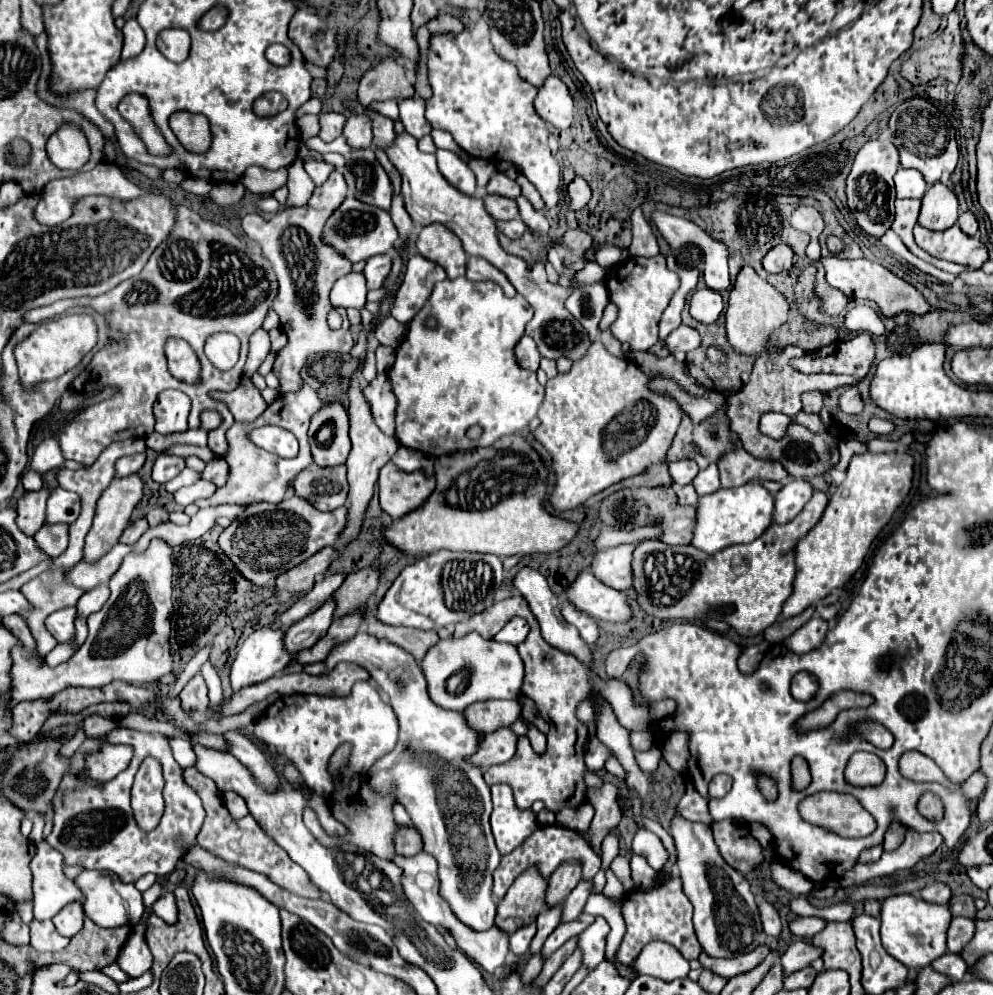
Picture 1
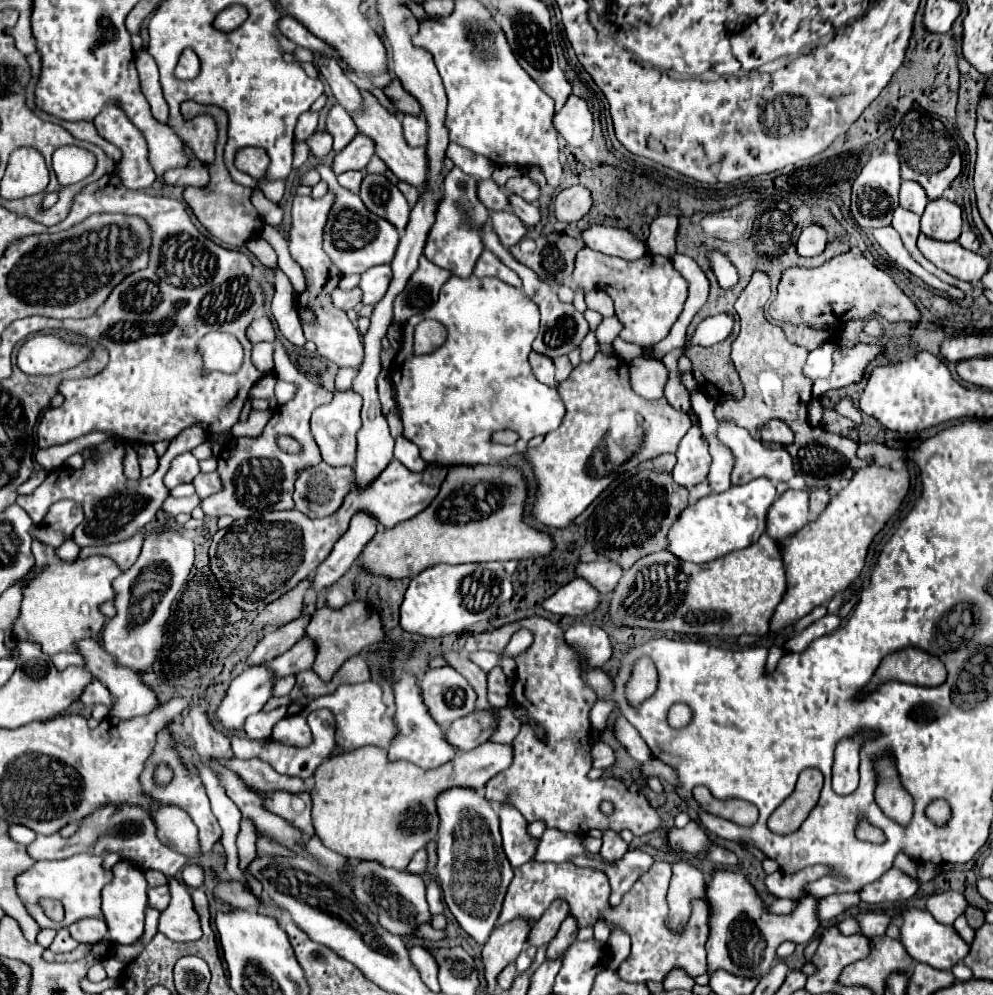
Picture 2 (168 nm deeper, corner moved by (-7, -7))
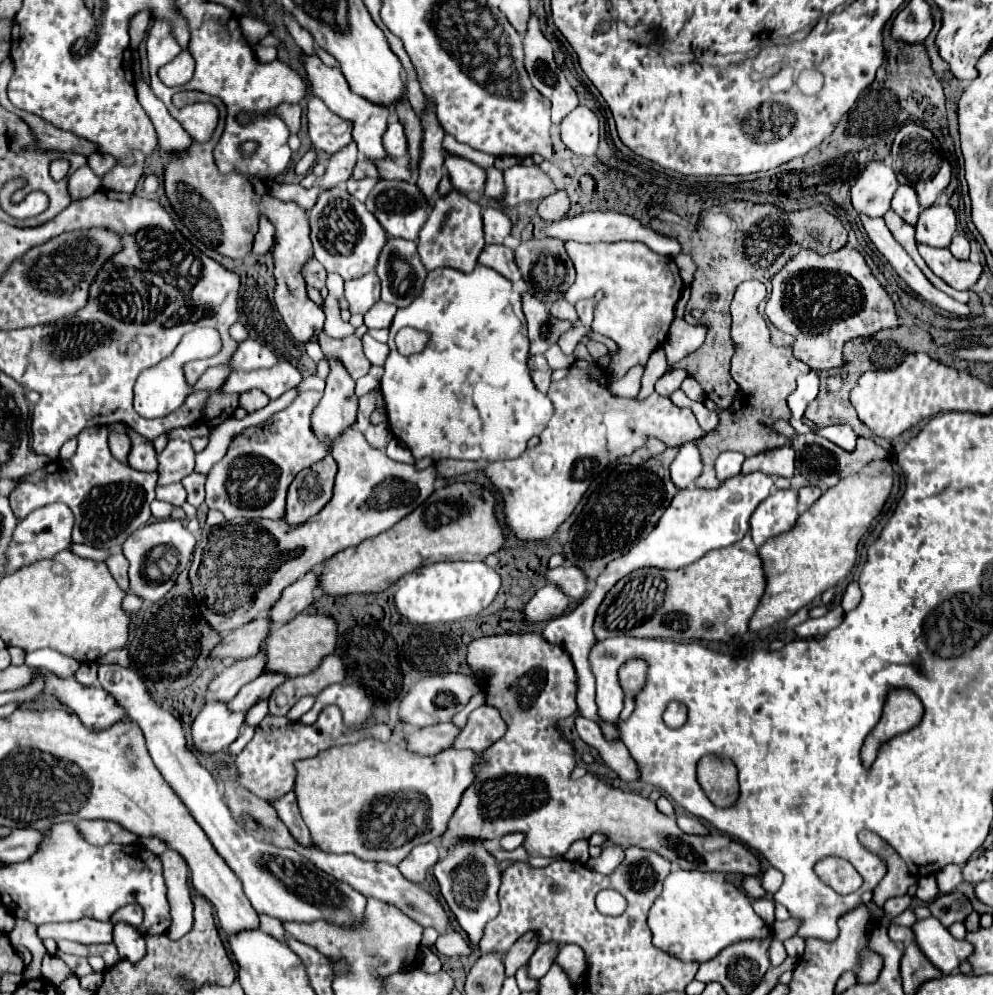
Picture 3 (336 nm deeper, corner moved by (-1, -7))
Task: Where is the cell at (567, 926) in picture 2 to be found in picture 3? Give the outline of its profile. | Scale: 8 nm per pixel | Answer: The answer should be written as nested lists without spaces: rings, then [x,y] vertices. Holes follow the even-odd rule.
[[[539,945],[537,951],[529,959],[527,975],[531,979],[541,979],[549,971],[549,967],[553,965],[557,953],[559,953],[559,947],[557,945]]]

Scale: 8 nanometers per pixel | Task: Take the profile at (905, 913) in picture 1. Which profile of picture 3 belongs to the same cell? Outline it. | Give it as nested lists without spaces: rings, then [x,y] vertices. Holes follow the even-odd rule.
[[[929,917],[921,919],[913,925],[915,941],[921,947],[921,951],[929,957],[929,961],[941,969],[945,975],[959,969],[963,961],[969,959],[969,955],[975,951],[969,941],[955,939],[939,919]]]

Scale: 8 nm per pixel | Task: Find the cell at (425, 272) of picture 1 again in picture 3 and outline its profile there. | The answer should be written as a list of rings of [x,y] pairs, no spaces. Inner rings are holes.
[[[387,235],[379,253],[375,273],[381,281],[381,301],[397,307],[407,307],[421,291],[425,281],[425,267],[417,255],[415,241]]]

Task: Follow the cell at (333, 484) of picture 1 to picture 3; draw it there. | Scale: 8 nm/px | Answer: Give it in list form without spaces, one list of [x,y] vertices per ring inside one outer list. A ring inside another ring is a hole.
[[[331,455],[323,461],[307,467],[301,471],[287,493],[287,507],[285,507],[285,523],[301,525],[309,517],[321,511],[333,495],[333,481],[337,473],[337,463]]]

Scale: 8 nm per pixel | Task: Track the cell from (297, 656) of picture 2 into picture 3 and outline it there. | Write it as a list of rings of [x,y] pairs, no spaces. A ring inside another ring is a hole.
[[[261,673],[255,681],[245,685],[233,701],[229,701],[229,711],[241,711],[241,713],[249,711],[255,703],[269,699],[273,689],[281,685],[285,679],[287,677],[277,677],[277,673]]]

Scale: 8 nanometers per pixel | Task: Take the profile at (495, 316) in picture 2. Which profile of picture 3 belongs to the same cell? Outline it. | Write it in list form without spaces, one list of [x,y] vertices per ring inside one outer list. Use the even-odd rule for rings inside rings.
[[[477,265],[471,273],[463,273],[463,271],[451,269],[451,267],[439,267],[439,269],[429,271],[429,275],[427,275],[427,279],[423,283],[423,289],[413,299],[413,303],[403,307],[403,309],[397,309],[395,319],[391,323],[389,347],[391,347],[391,351],[389,351],[389,357],[387,357],[385,365],[383,365],[385,373],[381,377],[381,393],[383,393],[383,399],[385,399],[385,411],[387,411],[389,427],[391,427],[393,435],[409,447],[413,457],[433,457],[433,461],[439,461],[439,459],[445,459],[445,457],[451,457],[451,459],[471,459],[471,461],[485,459],[489,463],[491,461],[501,461],[501,459],[515,459],[515,457],[519,457],[525,451],[527,441],[533,435],[539,435],[545,429],[545,425],[549,423],[549,417],[553,415],[553,403],[549,401],[547,395],[537,391],[537,387],[533,385],[531,375],[529,375],[529,338],[525,316],[522,311],[521,294],[513,288],[509,279],[505,279],[503,275],[499,275],[491,267]],[[401,327],[413,327],[413,329],[425,331],[429,335],[429,343],[425,345],[425,349],[421,353],[413,353],[409,357],[405,357],[405,355],[401,355],[397,351],[397,347],[393,343],[393,337],[397,335],[397,331]]]

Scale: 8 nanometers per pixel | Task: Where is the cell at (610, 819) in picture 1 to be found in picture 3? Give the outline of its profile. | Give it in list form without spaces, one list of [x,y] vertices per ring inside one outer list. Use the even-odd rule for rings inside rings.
[[[575,841],[571,847],[569,847],[569,851],[563,855],[565,859],[569,859],[569,861],[577,861],[577,863],[587,863],[587,859],[589,859],[589,853],[587,853],[587,841]]]

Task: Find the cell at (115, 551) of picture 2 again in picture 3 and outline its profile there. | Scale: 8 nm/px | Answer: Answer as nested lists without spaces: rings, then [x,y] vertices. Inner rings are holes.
[[[113,553],[109,557],[109,561],[105,561],[113,579],[117,581],[117,585],[123,589],[123,591],[129,591],[129,577],[127,577],[127,569],[129,569],[129,563],[125,561],[123,553]]]

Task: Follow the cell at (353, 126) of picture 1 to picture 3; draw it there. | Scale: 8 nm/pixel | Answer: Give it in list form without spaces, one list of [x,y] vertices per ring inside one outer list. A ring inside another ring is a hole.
[[[349,143],[349,147],[341,149],[337,155],[331,155],[327,163],[327,171],[319,181],[319,187],[327,191],[337,187],[339,183],[345,183],[351,177],[355,163],[357,163],[357,143]]]

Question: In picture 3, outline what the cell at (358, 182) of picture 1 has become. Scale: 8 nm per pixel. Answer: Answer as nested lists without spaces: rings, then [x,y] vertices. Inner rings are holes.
[[[381,179],[373,187],[365,205],[377,217],[377,221],[383,225],[383,229],[389,235],[403,237],[403,239],[417,239],[419,231],[423,229],[423,225],[433,209],[433,201],[421,193],[421,189],[415,185],[415,181],[387,181],[387,179]]]

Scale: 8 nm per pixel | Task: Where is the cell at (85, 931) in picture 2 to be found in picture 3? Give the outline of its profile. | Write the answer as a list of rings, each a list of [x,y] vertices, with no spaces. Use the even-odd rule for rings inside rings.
[[[81,919],[73,923],[43,923],[37,927],[39,939],[69,939],[77,943],[111,943],[113,941],[113,925],[97,919]]]

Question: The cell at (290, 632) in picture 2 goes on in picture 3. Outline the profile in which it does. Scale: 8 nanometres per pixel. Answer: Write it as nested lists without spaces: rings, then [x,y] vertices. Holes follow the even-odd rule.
[[[257,653],[251,659],[245,661],[237,661],[231,663],[223,669],[221,675],[217,675],[205,693],[205,701],[221,701],[221,703],[229,703],[243,685],[247,685],[249,681],[253,681],[257,675],[261,675],[265,665],[265,657],[261,657],[261,653]]]

